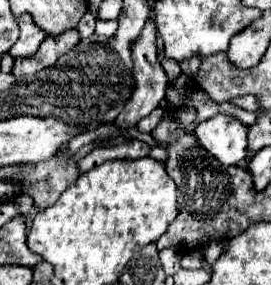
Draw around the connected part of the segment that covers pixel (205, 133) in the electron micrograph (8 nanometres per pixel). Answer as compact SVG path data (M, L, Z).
M215 115L195 129L197 143L221 165L237 165L247 153L247 125L229 115Z

